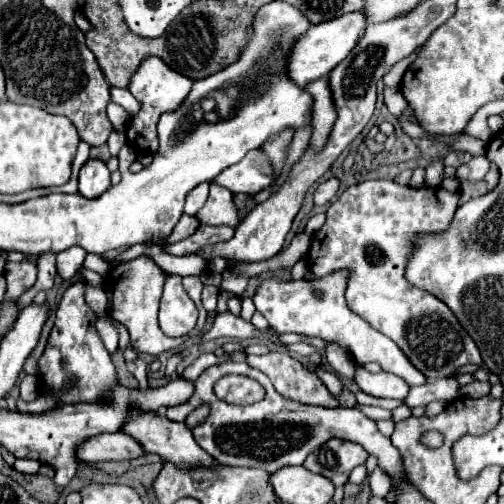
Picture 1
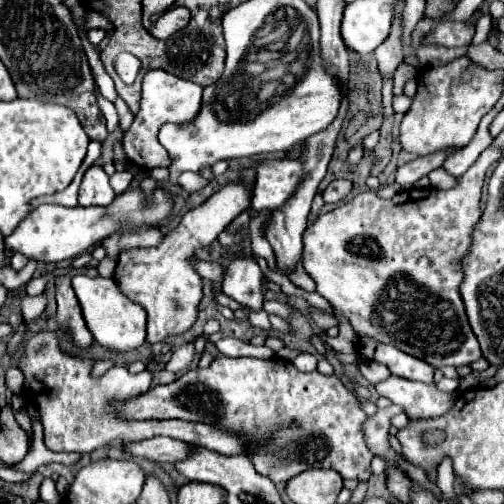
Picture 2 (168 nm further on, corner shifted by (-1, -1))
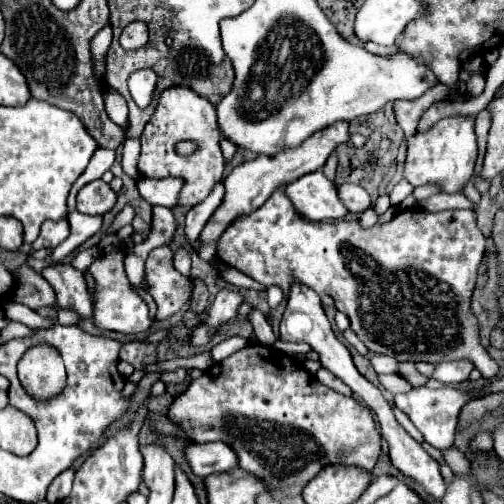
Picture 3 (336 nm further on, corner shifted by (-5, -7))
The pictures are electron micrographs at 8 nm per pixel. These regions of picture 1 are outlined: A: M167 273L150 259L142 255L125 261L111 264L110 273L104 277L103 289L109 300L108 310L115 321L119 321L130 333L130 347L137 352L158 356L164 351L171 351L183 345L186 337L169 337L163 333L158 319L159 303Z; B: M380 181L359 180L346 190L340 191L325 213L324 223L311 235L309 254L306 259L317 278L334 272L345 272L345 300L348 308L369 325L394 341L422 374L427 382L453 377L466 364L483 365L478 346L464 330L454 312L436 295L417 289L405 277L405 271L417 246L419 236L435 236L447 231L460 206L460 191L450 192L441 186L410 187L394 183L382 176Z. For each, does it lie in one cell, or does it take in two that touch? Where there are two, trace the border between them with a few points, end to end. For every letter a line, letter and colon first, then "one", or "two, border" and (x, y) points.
A: one
B: one

